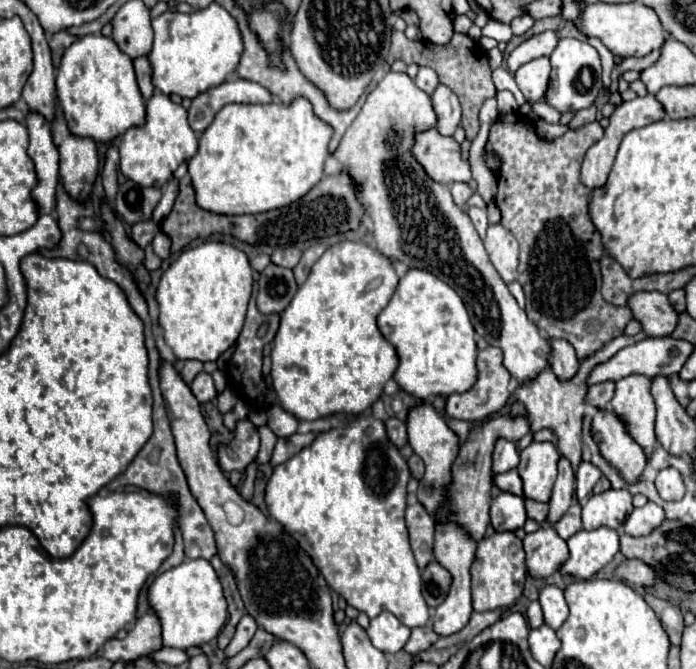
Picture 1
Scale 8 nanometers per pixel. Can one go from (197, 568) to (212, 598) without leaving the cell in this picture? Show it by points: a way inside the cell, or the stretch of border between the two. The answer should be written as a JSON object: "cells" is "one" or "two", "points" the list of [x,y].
{"cells":"one","points":[[201,579],[206,598]]}

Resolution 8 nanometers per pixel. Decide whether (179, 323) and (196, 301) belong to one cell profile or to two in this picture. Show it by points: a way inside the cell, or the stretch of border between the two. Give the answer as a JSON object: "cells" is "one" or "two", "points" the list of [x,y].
{"cells":"one","points":[[177,315],[191,312]]}

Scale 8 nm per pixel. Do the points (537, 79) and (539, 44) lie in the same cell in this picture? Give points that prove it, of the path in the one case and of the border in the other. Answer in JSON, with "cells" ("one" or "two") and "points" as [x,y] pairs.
{"cells":"two","points":[[514,73],[522,65],[529,63],[529,60],[540,59],[540,57],[550,58]]}

